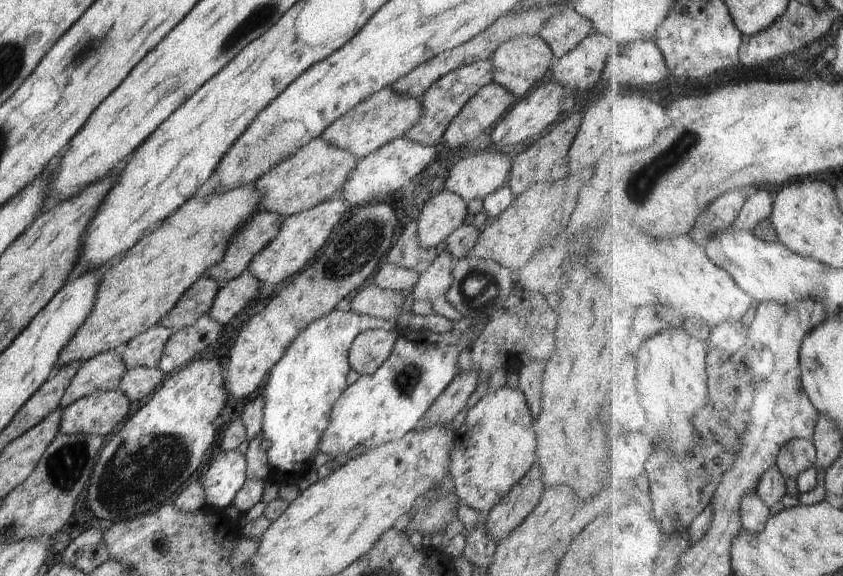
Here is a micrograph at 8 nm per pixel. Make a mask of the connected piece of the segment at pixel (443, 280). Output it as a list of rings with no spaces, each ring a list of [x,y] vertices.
[[[448,250],[440,253],[426,272],[419,275],[418,282],[412,290],[414,298],[432,302],[437,296],[445,294],[453,281],[451,272],[454,261]]]

